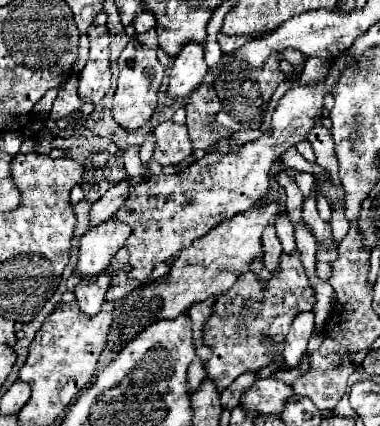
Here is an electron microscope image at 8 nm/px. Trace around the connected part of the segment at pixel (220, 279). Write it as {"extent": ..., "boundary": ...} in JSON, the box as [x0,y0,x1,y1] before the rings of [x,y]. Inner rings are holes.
{"extent":[108,200,282,344],"boundary":[[[280,200],[262,204],[258,208],[222,220],[216,228],[212,228],[212,232],[196,240],[196,244],[184,248],[184,252],[180,252],[180,256],[172,262],[170,282],[148,284],[142,290],[135,290],[114,304],[114,312],[112,312],[114,324],[108,342],[124,344],[136,332],[140,332],[140,328],[152,324],[152,320],[176,318],[180,316],[180,312],[186,312],[194,302],[226,292],[240,274],[250,270],[252,262],[262,262],[262,254],[264,254],[262,232],[266,226],[274,224],[280,214],[282,214]]]}

